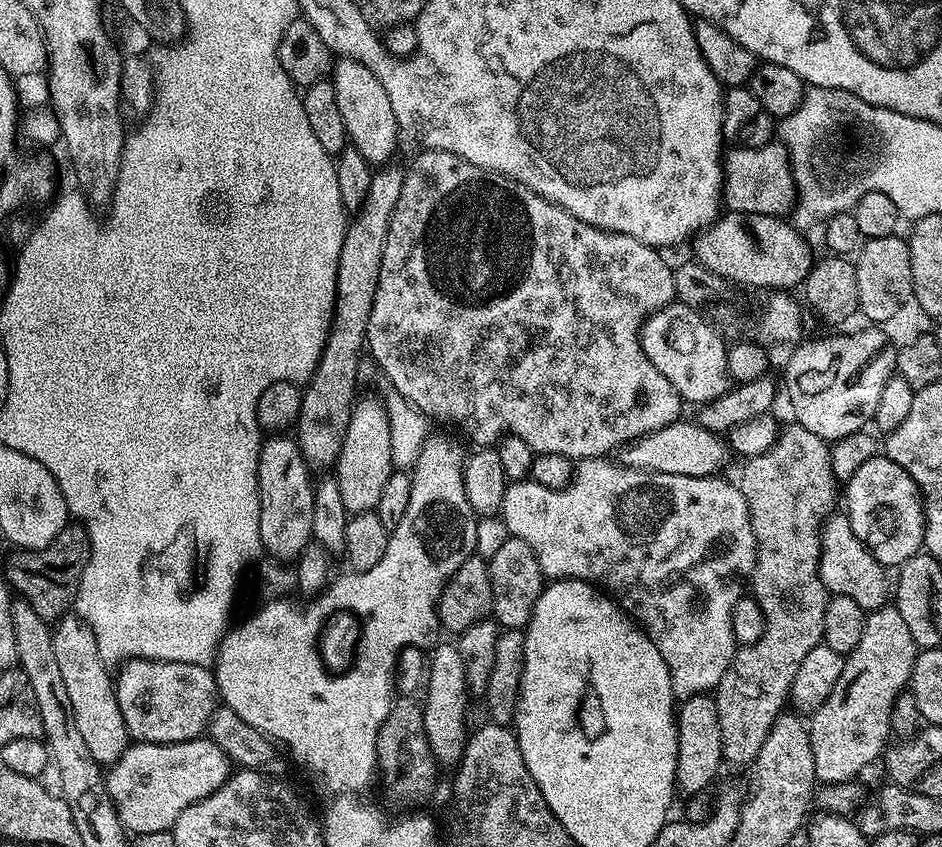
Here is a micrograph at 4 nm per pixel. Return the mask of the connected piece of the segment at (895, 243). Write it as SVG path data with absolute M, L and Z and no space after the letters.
M893 234L886 238L870 238L861 243L854 256L858 278L858 312L868 322L884 326L900 312L904 303L912 300L912 275L910 274L910 250L903 235Z

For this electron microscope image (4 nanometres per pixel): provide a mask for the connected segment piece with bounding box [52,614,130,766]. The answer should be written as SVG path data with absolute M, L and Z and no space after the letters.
M65 614L55 621L52 641L54 654L58 654L58 671L62 673L62 682L66 686L66 698L74 718L74 726L78 726L86 747L99 764L111 766L130 747L128 727L116 701L113 673L98 654L98 642L94 634L79 616Z

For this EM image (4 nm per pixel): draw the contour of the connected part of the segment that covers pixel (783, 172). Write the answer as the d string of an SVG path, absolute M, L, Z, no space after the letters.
M769 142L757 148L736 146L733 149L722 160L723 207L729 212L787 217L796 207L796 183L792 177L792 162L788 158L787 147L779 142Z

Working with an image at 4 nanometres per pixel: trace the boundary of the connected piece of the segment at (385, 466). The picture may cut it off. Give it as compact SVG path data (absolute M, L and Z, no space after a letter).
M357 399L341 444L340 456L334 465L338 490L342 490L342 502L348 513L375 510L378 498L382 498L382 489L385 488L392 471L394 465L390 454L388 409L381 401L379 404L376 400Z

